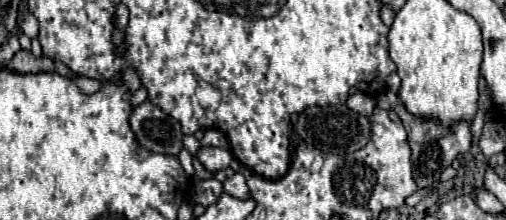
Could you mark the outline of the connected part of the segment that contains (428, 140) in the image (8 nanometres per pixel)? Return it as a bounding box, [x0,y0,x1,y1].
[378,92,472,188]

